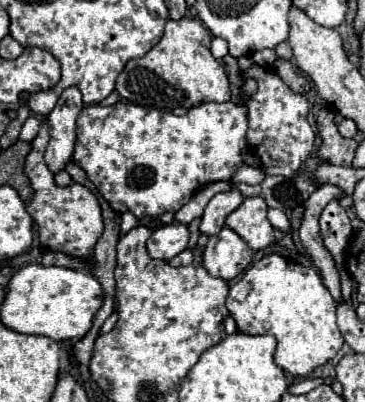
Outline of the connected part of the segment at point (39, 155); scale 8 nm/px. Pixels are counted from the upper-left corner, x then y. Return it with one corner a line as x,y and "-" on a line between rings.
42,123
36,139
32,141
32,151
26,157
24,173
30,179
30,185
34,189
32,201
26,203
26,211
38,225
38,239
44,247
50,247
54,251
70,253
74,257
90,257
96,241
100,239
104,231
104,221
102,221
102,209
96,199
96,195
80,185
80,183
70,183
68,187
58,187
54,181
54,173
50,173
46,161
44,161
44,151
48,145
48,125

